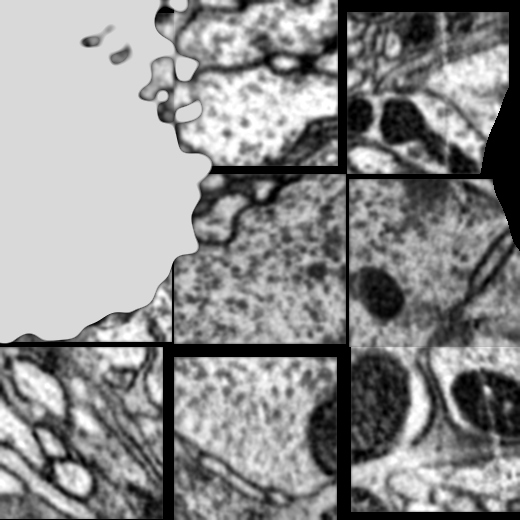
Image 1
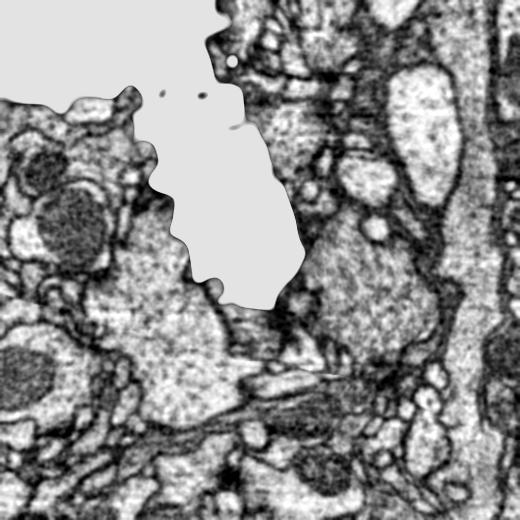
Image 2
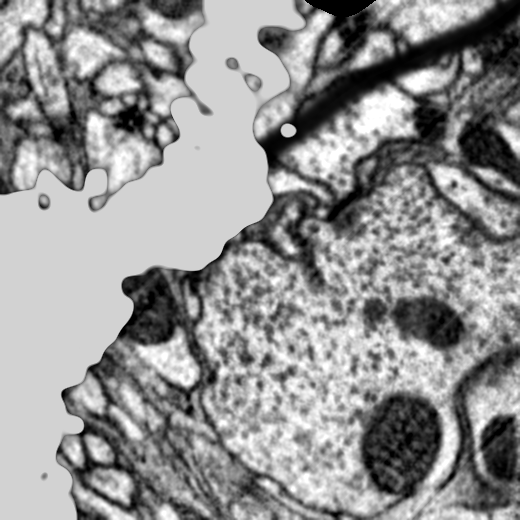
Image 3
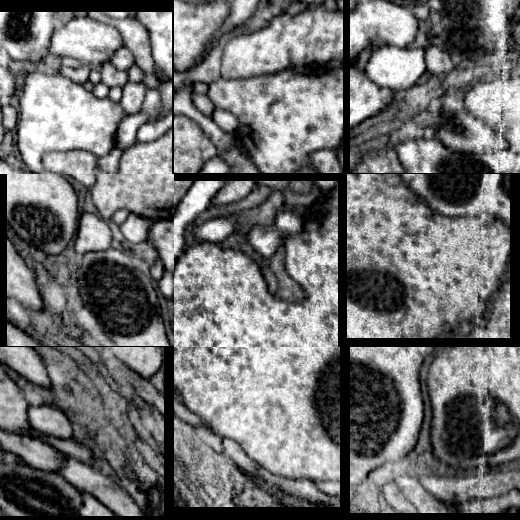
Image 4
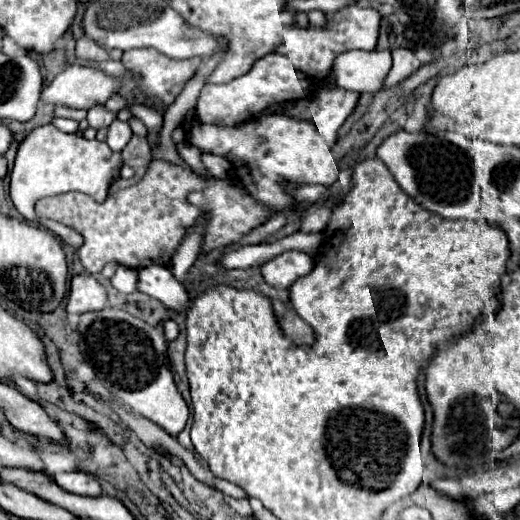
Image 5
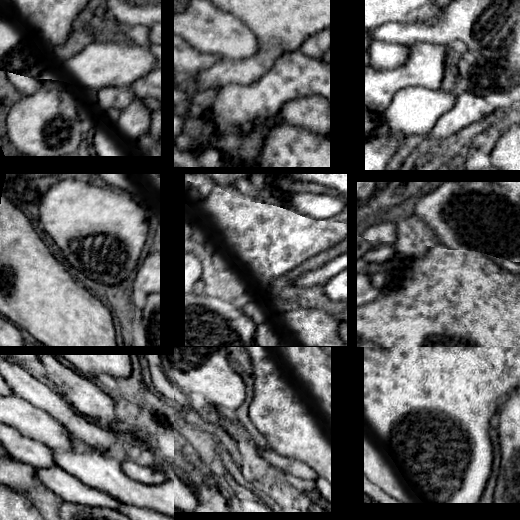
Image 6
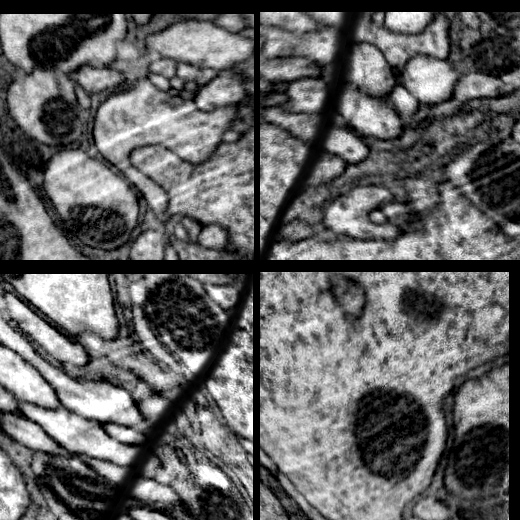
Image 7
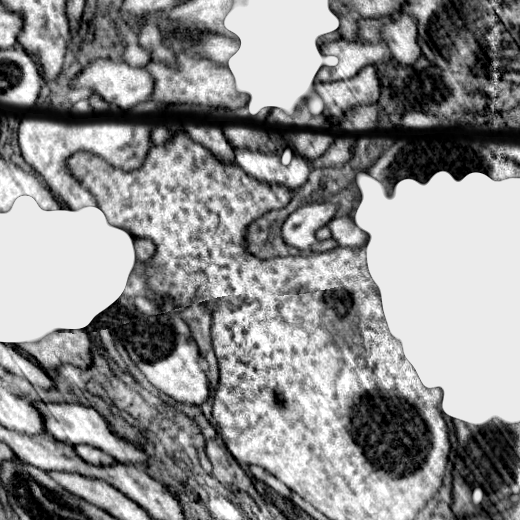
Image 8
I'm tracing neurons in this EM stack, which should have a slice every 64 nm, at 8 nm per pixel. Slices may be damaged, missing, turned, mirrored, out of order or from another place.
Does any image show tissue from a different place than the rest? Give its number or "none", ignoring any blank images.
2

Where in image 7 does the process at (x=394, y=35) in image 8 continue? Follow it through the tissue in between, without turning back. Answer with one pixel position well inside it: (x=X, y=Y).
(x=469, y=18)

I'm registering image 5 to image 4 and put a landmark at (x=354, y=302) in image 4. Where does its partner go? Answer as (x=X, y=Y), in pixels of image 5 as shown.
(x=363, y=349)

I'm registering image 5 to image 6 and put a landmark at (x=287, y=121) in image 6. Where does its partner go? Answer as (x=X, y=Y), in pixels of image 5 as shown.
(x=272, y=119)

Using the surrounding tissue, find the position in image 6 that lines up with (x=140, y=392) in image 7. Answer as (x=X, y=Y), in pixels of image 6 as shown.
(x=156, y=434)

